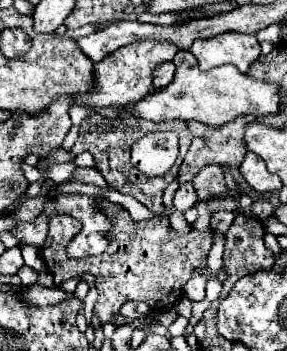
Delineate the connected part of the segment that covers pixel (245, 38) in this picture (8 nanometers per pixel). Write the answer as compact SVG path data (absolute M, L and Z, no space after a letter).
M222 33L210 39L196 39L190 47L200 69L212 69L220 65L234 65L240 73L258 59L260 45L254 35L244 33Z

